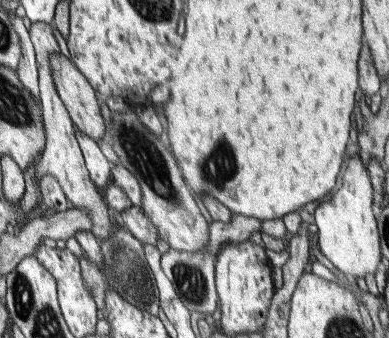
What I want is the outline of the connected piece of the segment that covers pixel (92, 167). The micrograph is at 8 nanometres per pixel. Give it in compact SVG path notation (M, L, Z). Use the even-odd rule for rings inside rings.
M76 129L76 141L84 155L84 163L92 183L96 183L96 187L106 187L110 183L110 161L104 159L100 149L96 147L96 141L82 135L78 129Z

